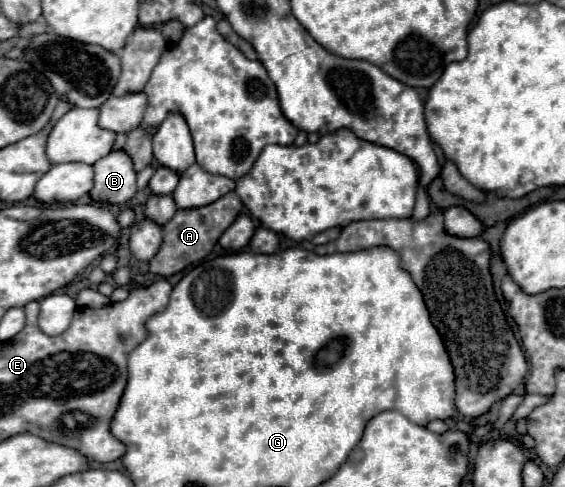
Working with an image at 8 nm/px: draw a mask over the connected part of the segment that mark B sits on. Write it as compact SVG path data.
M110 151L94 163L94 201L108 205L126 203L136 191L136 171L126 151Z

